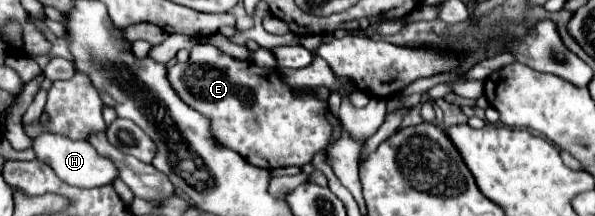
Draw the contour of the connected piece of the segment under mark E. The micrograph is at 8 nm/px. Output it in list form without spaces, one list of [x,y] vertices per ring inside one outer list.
[[[196,45],[186,63],[176,63],[168,69],[168,81],[188,107],[196,109],[210,121],[210,131],[214,137],[228,149],[240,153],[254,167],[268,171],[288,165],[300,167],[304,163],[310,163],[310,157],[318,149],[324,149],[330,139],[330,123],[324,119],[324,113],[328,109],[326,101],[320,101],[308,93],[298,97],[294,89],[282,83],[276,69],[262,69],[250,61],[234,59],[214,45]]]

